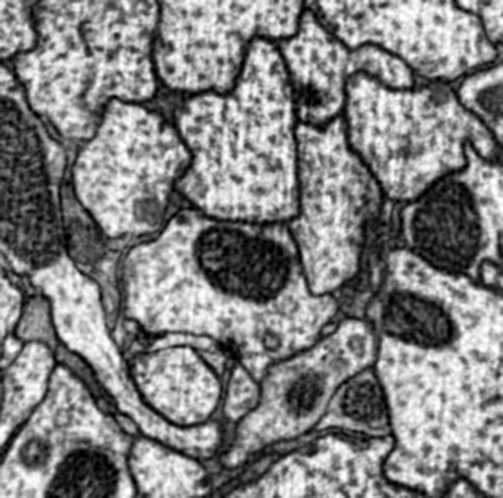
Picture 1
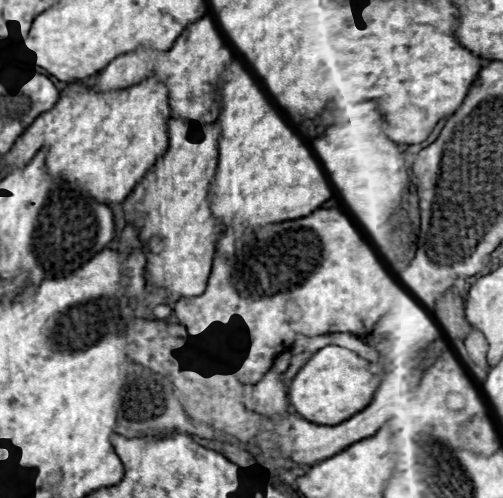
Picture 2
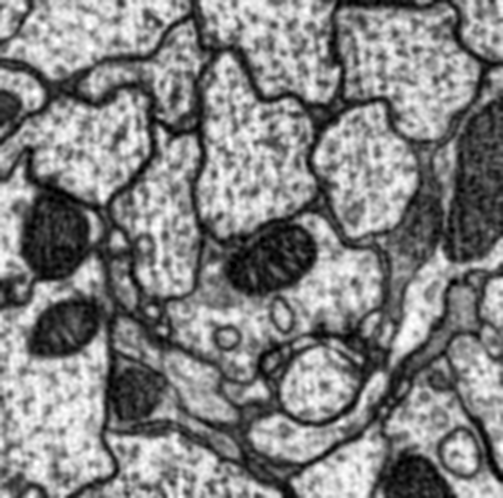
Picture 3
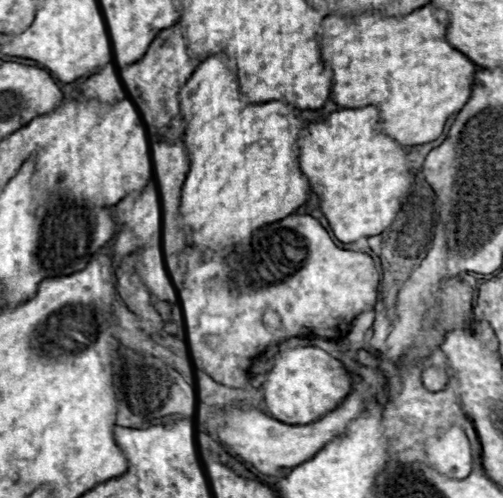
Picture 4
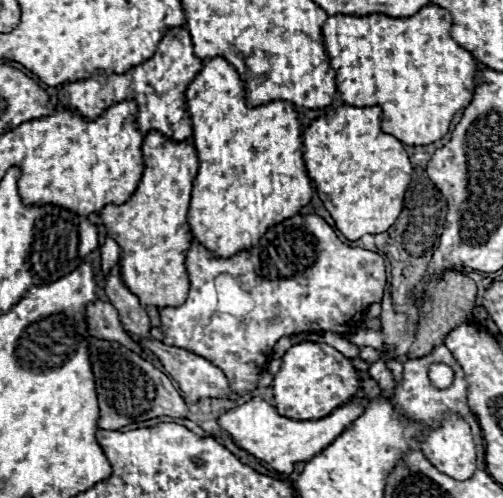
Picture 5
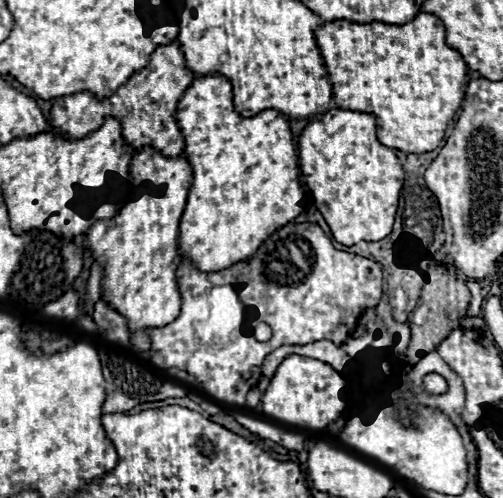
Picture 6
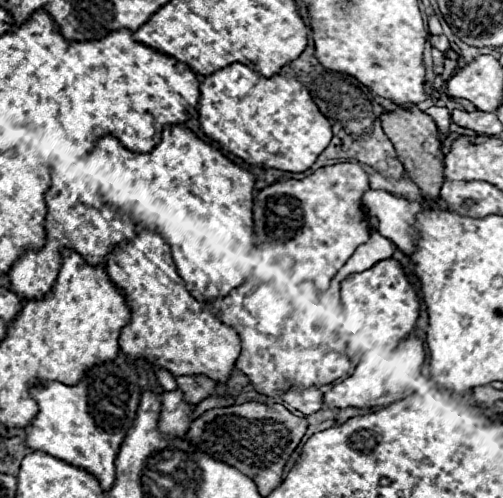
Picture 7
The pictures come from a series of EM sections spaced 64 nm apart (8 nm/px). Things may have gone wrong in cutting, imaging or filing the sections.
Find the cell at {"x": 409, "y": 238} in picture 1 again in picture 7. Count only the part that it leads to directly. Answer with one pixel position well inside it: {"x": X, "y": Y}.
{"x": 85, "y": 425}

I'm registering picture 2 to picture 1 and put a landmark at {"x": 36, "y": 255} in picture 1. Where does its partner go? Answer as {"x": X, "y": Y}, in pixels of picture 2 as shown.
{"x": 448, "y": 258}

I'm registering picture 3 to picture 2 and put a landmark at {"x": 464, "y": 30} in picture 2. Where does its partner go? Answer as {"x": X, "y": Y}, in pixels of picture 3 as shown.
{"x": 469, "y": 34}

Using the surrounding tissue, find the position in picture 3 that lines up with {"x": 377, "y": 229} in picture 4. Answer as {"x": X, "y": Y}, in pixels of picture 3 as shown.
{"x": 383, "y": 227}

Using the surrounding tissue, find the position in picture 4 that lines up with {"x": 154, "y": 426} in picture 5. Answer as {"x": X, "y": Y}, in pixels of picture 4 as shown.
{"x": 167, "y": 422}

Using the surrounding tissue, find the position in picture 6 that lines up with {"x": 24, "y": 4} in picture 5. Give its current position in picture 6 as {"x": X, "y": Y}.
{"x": 20, "y": 13}

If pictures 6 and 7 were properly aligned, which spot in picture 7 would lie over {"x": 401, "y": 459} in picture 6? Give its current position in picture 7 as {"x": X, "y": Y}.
{"x": 495, "y": 277}

